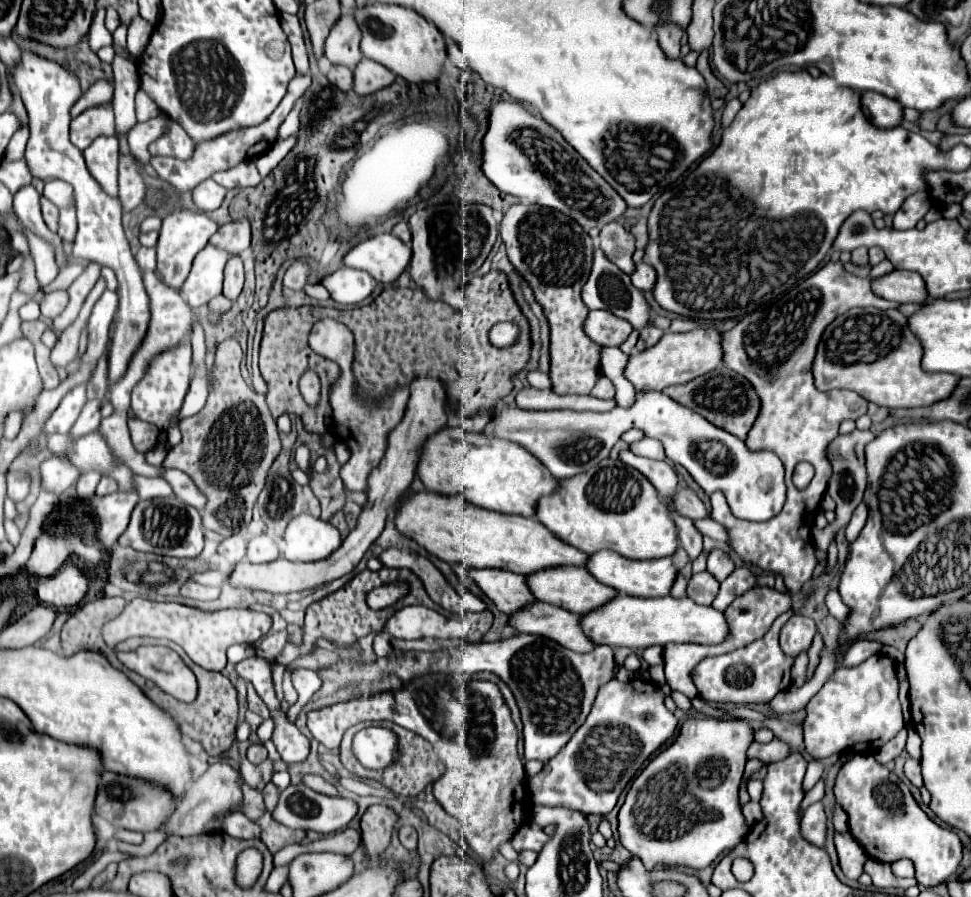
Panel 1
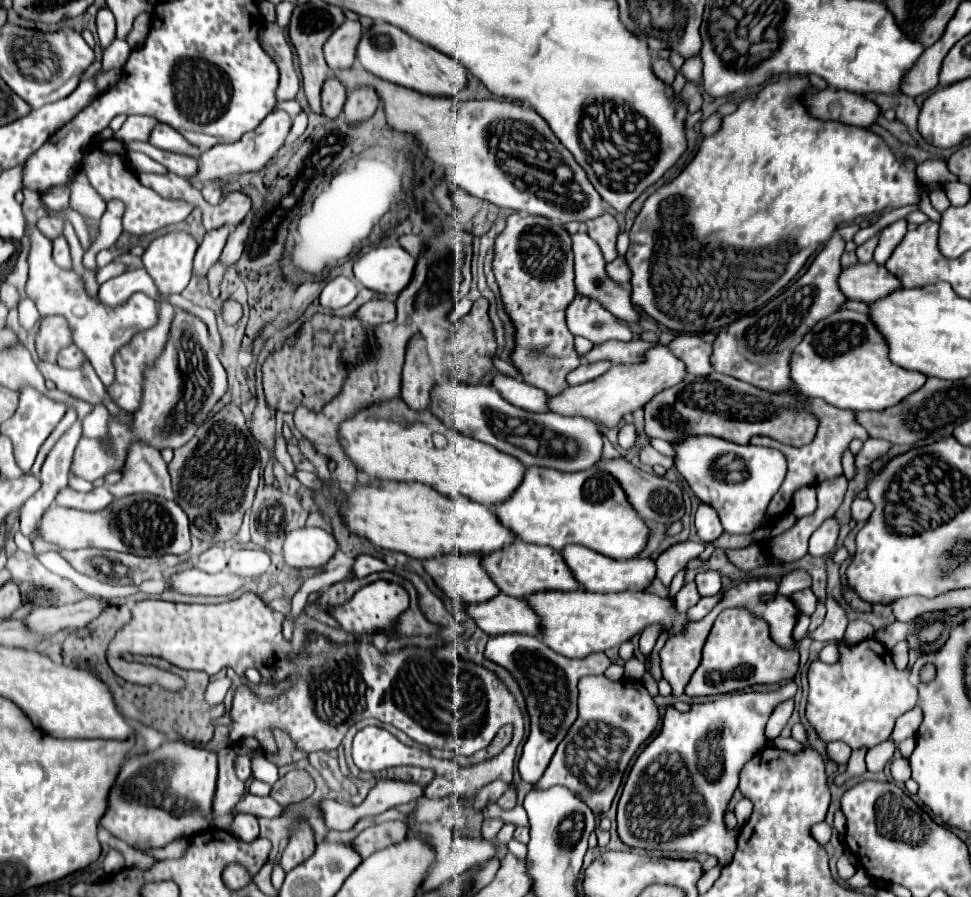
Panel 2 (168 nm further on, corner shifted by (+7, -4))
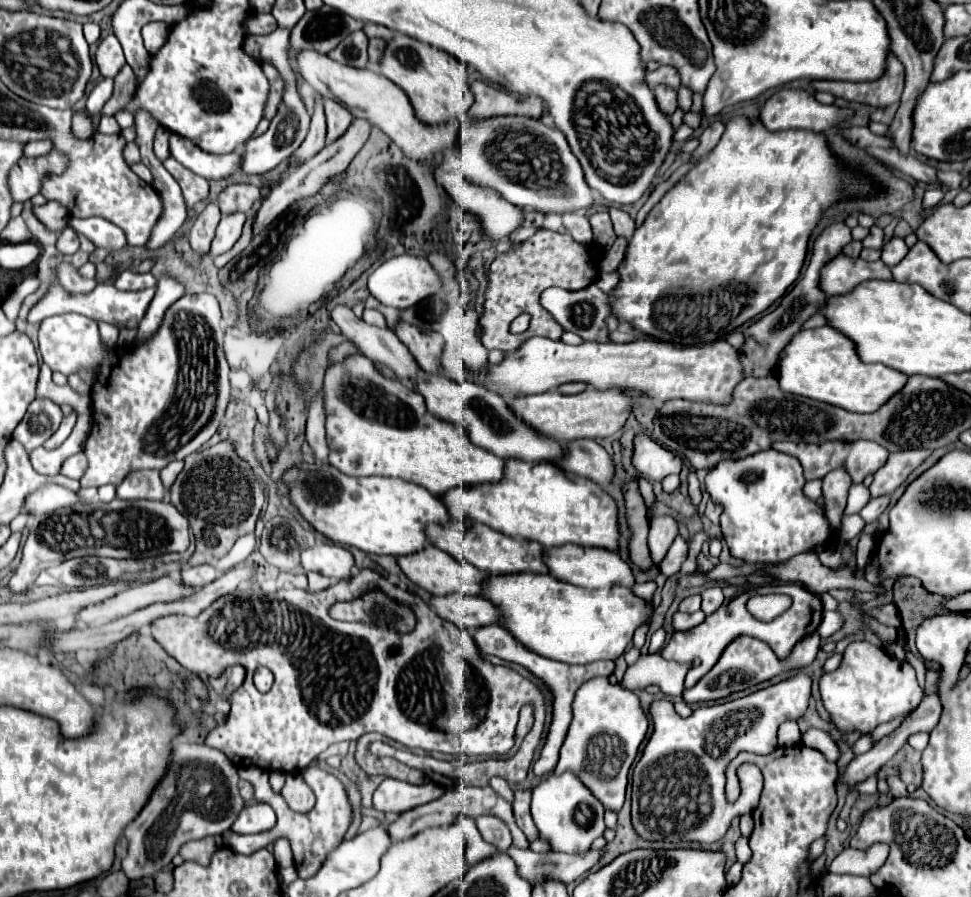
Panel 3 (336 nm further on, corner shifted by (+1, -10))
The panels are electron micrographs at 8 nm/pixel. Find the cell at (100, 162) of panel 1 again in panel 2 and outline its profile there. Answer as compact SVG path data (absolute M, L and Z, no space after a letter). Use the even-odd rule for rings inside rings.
M78 170L72 180L70 180L70 188L72 188L72 196L70 196L70 204L76 212L80 212L84 218L90 220L100 220L104 210L106 210L106 202L104 198L88 184L86 172Z

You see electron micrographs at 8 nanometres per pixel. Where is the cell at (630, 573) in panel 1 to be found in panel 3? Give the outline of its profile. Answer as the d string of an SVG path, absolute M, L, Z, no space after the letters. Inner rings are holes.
M558 546L558 548L546 548L546 566L550 566L550 574L562 582L574 584L574 586L582 586L582 588L604 588L604 586L626 586L632 588L634 586L634 576L630 566L618 556L618 552L614 550L602 550L602 548L594 548L594 546Z

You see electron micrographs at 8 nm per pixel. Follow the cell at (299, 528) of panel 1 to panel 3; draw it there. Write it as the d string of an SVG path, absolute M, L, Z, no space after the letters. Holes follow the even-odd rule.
M320 542L314 548L302 552L302 568L306 572L318 572L332 580L350 580L354 558L340 544Z

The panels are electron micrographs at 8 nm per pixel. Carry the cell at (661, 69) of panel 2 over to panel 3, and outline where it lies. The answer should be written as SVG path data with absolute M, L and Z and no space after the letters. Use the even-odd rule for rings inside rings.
M656 86L656 88L654 88L654 98L656 98L658 108L662 110L662 114L666 114L666 116L672 116L672 114L674 114L674 110L676 110L676 106L678 106L678 102L676 102L676 92L674 92L674 90L670 90L670 88L666 88L666 86Z

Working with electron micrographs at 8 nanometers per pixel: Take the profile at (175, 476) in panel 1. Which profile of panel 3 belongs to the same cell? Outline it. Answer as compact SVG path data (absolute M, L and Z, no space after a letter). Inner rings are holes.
M136 470L122 480L116 496L122 500L164 500L166 492L158 470Z

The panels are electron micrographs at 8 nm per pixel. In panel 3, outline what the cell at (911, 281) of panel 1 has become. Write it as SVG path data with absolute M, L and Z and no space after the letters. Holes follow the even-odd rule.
M838 254L832 258L820 272L820 290L824 290L826 296L846 294L854 286L858 286L864 280L870 278L886 278L890 280L890 268L882 260L876 262L864 262L860 258L848 258L846 254Z

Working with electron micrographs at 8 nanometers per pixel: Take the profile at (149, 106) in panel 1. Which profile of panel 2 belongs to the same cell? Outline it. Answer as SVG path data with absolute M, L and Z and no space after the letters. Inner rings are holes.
M128 116L124 126L114 134L118 140L128 142L128 140L148 140L148 134L152 132L154 124L158 120L152 116Z

